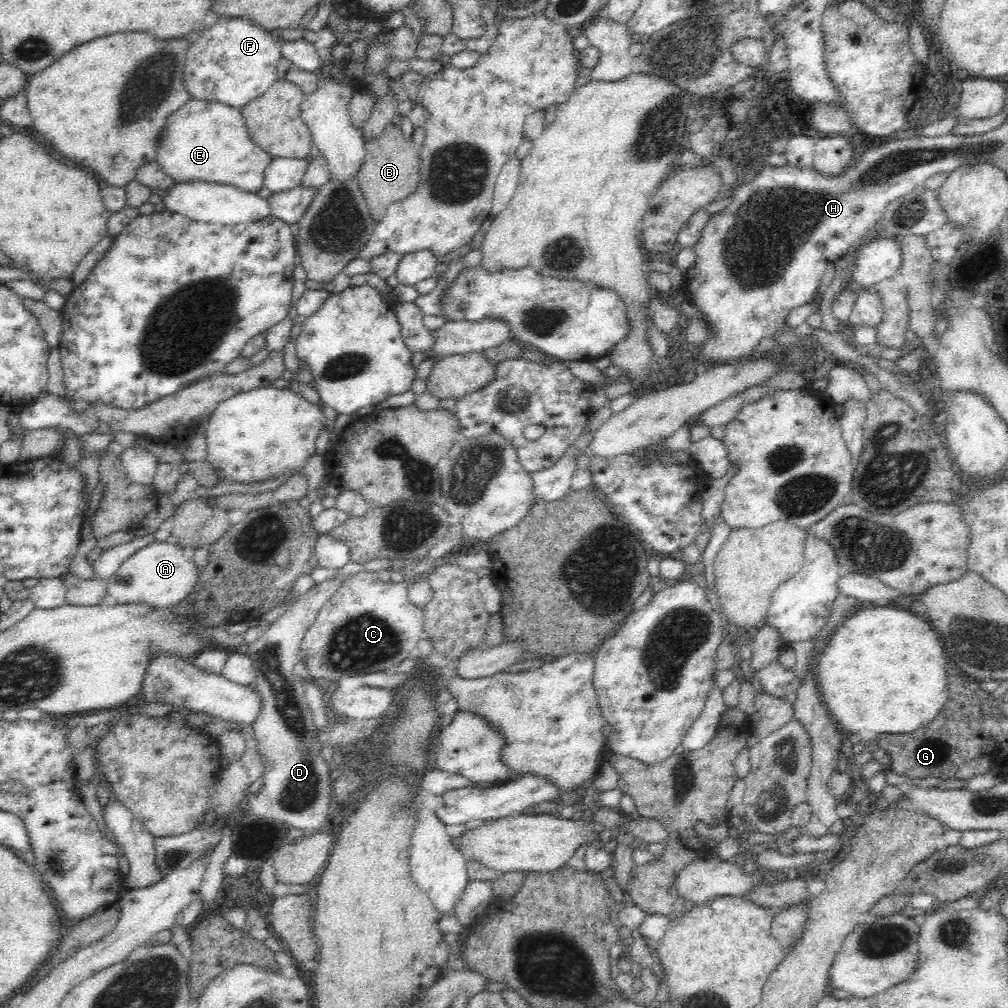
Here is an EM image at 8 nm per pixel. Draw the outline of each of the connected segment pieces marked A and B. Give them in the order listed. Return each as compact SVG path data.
M169 540L148 543L122 560L118 570L107 579L107 601L116 605L150 605L160 610L172 608L194 590L200 575L190 558L190 554L182 550L182 547Z
M399 124L388 125L377 141L365 142L365 156L355 180L374 222L382 220L386 209L393 202L409 197L418 188L420 164L417 148L404 138Z

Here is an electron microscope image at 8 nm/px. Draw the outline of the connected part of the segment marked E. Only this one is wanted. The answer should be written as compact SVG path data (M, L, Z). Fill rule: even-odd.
M191 97L167 118L161 130L156 160L176 183L204 180L256 193L272 155L254 145L241 109L222 102Z

